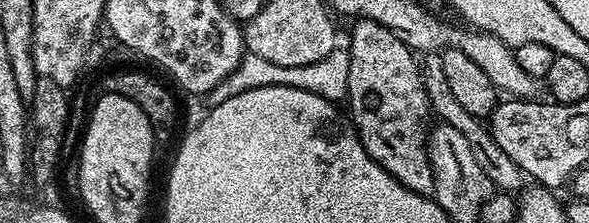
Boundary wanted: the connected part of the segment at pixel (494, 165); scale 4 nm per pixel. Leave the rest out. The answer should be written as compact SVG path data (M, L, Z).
M424 52L422 54L421 72L425 95L431 104L432 114L436 118L439 116L438 120L442 124L457 127L457 131L461 131L461 135L465 135L469 147L473 147L473 156L476 157L477 164L481 166L481 171L485 171L485 175L489 175L491 184L496 190L518 190L524 184L522 181L525 181L525 174L517 167L517 163L513 163L513 159L509 159L509 155L505 155L505 151L501 151L501 147L497 147L490 128L480 118L474 117L469 111L465 111L465 108L461 107L460 101L456 100L444 74L444 68L441 67L441 57L438 52Z

